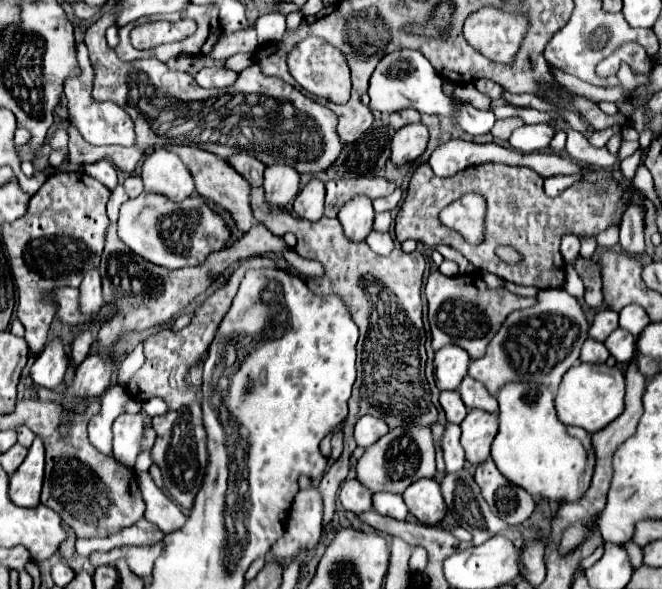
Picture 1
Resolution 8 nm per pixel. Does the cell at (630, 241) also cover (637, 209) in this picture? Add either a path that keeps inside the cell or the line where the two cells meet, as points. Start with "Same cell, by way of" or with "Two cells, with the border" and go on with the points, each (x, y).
Same cell, by way of (627, 218)

